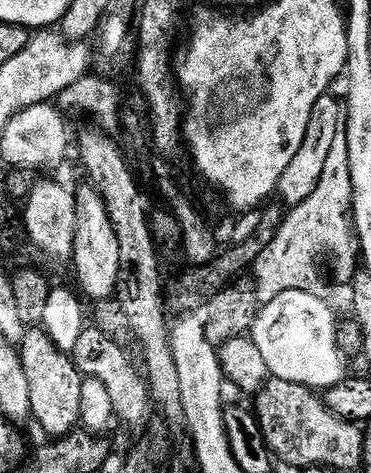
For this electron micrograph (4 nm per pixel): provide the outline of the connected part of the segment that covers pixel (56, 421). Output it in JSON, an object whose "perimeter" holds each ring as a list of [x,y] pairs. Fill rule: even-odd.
{"perimeter":[[[29,330],[19,345],[21,365],[27,370],[31,386],[32,419],[49,438],[66,437],[82,423],[83,373],[72,355],[61,352],[45,330]]]}

